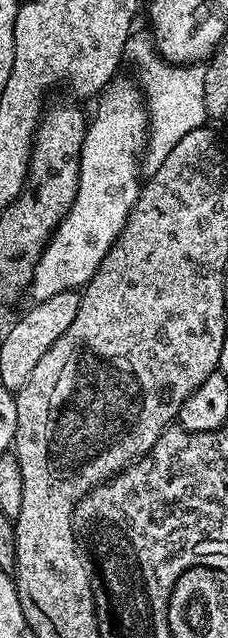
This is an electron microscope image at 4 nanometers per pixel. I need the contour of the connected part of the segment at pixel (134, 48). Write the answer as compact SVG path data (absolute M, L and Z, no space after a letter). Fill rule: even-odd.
M137 28L128 35L124 56L141 67L136 81L145 98L149 120L148 140L141 156L141 172L149 176L158 171L162 162L166 161L167 154L182 137L186 137L192 129L205 126L208 119L203 100L205 71L199 64L175 64L161 57L155 39L145 28Z

